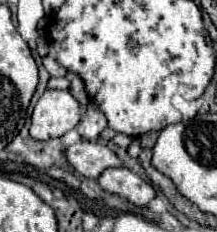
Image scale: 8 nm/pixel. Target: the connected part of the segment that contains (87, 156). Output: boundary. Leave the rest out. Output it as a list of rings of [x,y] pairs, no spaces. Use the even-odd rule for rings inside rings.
[[[82,139],[64,151],[68,163],[84,177],[96,179],[108,167],[120,167],[120,159],[102,143]]]

